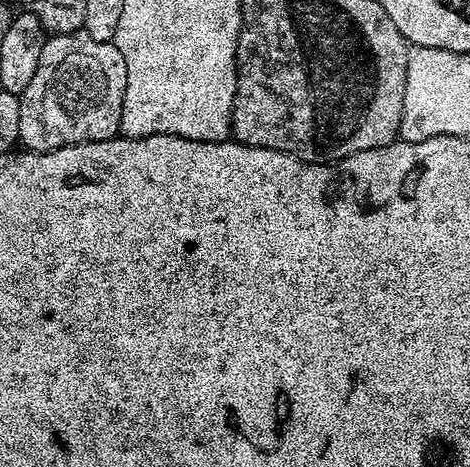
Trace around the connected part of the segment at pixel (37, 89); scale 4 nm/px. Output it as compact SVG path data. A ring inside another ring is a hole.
M85 29L49 36L32 85L20 96L18 143L27 151L55 151L70 143L113 139L122 129L128 69L113 42L92 41Z

